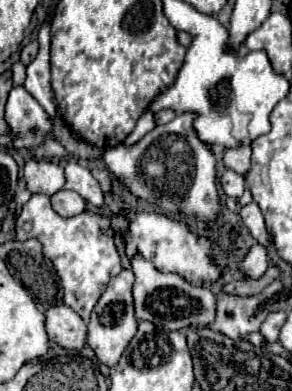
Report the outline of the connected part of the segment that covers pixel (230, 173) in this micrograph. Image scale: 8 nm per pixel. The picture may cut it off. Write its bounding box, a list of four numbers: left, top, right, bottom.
[220,170,244,198]

